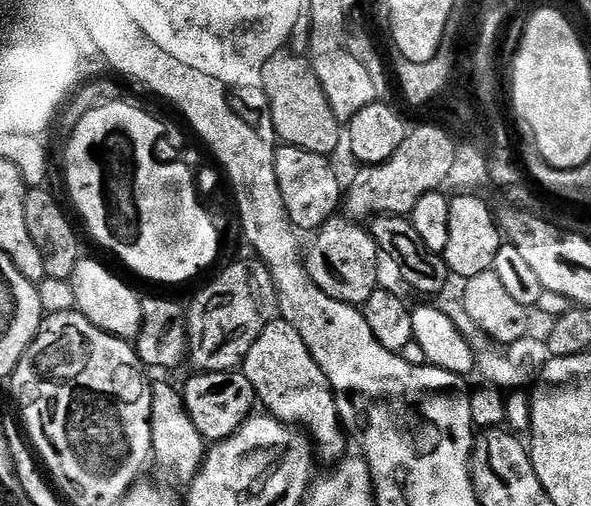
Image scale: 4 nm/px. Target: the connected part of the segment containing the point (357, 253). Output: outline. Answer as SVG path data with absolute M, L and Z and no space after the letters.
M335 214L322 224L316 236L310 252L308 249L305 256L305 265L312 281L335 301L363 306L379 286L381 251L377 241L366 227L361 228L341 217L341 214Z

